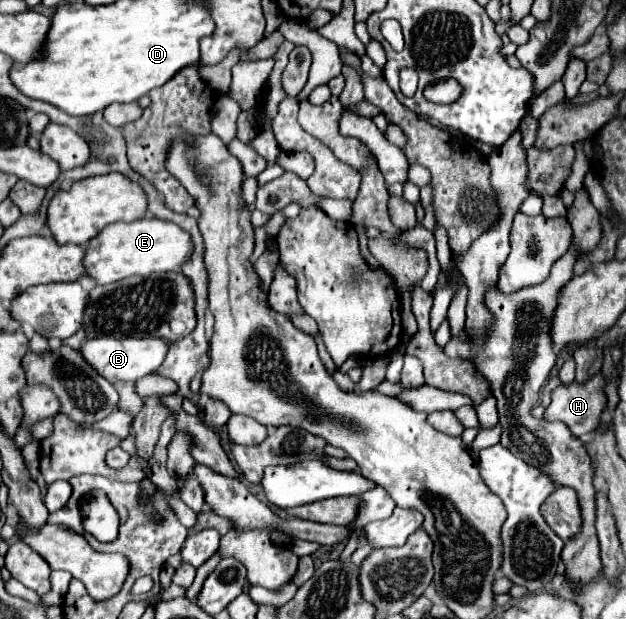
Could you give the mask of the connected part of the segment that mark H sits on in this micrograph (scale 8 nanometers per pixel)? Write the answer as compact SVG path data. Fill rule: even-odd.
M604 372L594 374L582 384L576 380L570 384L560 384L552 392L552 402L546 408L544 418L564 422L576 436L596 430L608 402L606 384L608 378Z

